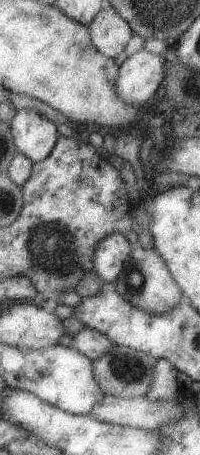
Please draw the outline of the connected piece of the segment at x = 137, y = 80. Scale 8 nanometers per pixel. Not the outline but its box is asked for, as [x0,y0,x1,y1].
[114,48,166,105]

